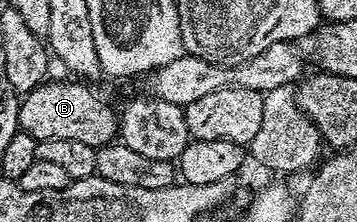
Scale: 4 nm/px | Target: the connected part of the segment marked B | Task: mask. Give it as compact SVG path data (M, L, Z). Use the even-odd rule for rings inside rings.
M53 80L45 81L44 85L39 86L38 88L34 88L30 91L30 93L23 95L20 98L20 124L19 129L23 131L23 133L29 134L30 136L34 136L37 142L41 142L42 140L78 140L81 144L90 144L91 146L95 146L97 148L101 146L109 145L119 135L120 133L120 119L118 117L117 111L112 111L110 107L107 106L106 103L103 102L100 98L95 98L94 95L91 94L90 91L87 90L87 85L80 83L76 80L71 80L72 82L52 82Z

